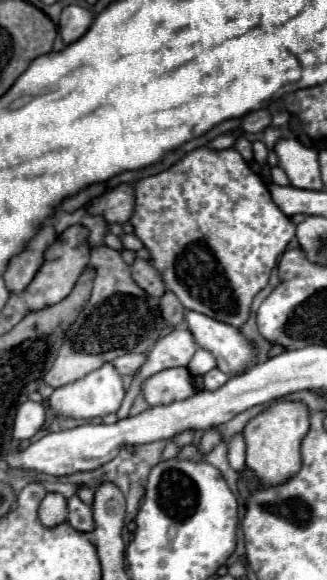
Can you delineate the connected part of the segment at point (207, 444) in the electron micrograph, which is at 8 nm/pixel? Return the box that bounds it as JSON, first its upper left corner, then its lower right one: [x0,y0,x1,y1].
[198,428,222,454]

